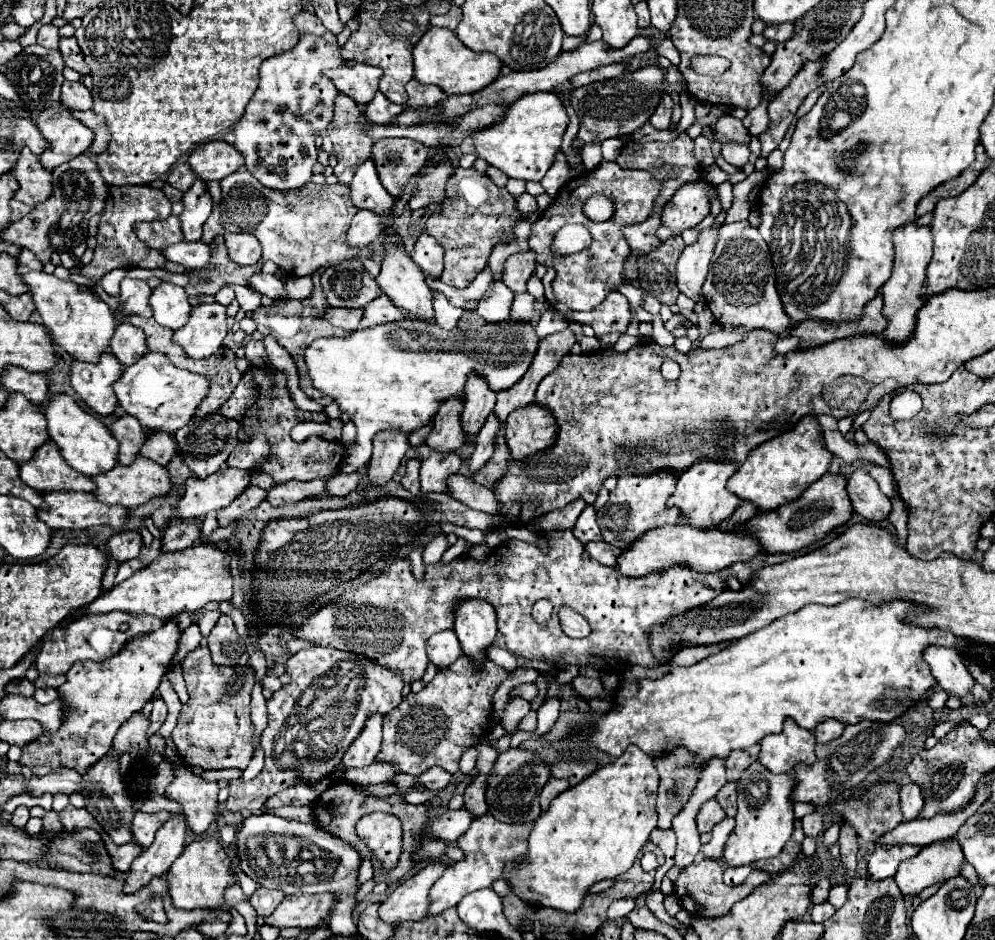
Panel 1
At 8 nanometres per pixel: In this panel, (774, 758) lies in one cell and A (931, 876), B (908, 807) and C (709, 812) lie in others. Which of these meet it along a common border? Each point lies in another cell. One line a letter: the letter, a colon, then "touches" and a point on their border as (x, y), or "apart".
A: apart
B: apart
C: apart

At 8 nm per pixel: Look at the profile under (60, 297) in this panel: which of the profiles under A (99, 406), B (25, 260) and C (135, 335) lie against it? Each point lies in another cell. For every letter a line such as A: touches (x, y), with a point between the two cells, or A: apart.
A: touches (89, 362)
B: touches (32, 271)
C: touches (111, 338)

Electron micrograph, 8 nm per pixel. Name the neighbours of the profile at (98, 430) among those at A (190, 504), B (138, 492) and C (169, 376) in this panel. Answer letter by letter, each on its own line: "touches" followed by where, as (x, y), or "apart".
A: apart
B: touches (106, 472)
C: apart

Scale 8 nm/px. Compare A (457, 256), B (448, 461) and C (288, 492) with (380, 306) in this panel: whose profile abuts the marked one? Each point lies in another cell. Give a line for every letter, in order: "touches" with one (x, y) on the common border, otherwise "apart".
A: apart
B: apart
C: apart

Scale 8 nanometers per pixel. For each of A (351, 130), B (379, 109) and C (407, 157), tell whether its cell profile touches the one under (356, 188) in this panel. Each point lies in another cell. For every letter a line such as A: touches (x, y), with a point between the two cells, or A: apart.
A: touches (357, 169)
B: apart
C: touches (380, 181)

